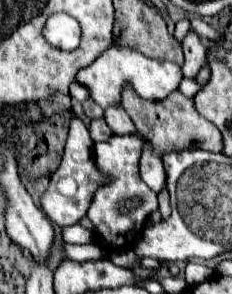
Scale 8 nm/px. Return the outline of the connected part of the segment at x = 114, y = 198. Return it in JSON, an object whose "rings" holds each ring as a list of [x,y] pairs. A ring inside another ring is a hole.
{"rings":[[[115,134],[107,142],[95,144],[95,164],[107,182],[101,184],[99,190],[95,192],[87,216],[93,222],[95,234],[99,236],[99,240],[105,246],[109,246],[111,250],[113,248],[115,250],[117,248],[129,248],[133,244],[135,236],[143,230],[147,218],[159,208],[157,194],[139,176],[139,158],[141,158],[145,142],[147,142],[147,138],[141,134],[125,134],[125,136]],[[131,196],[141,196],[143,204],[139,208],[135,208],[133,212],[125,212],[125,214],[119,212],[119,202],[123,198],[131,198]]]}

